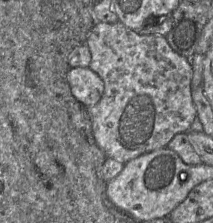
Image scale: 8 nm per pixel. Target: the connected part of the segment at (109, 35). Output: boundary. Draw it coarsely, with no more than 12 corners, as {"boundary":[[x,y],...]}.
{"boundary":[[97,22],[87,108],[107,158],[168,146],[197,117],[190,58]]}

